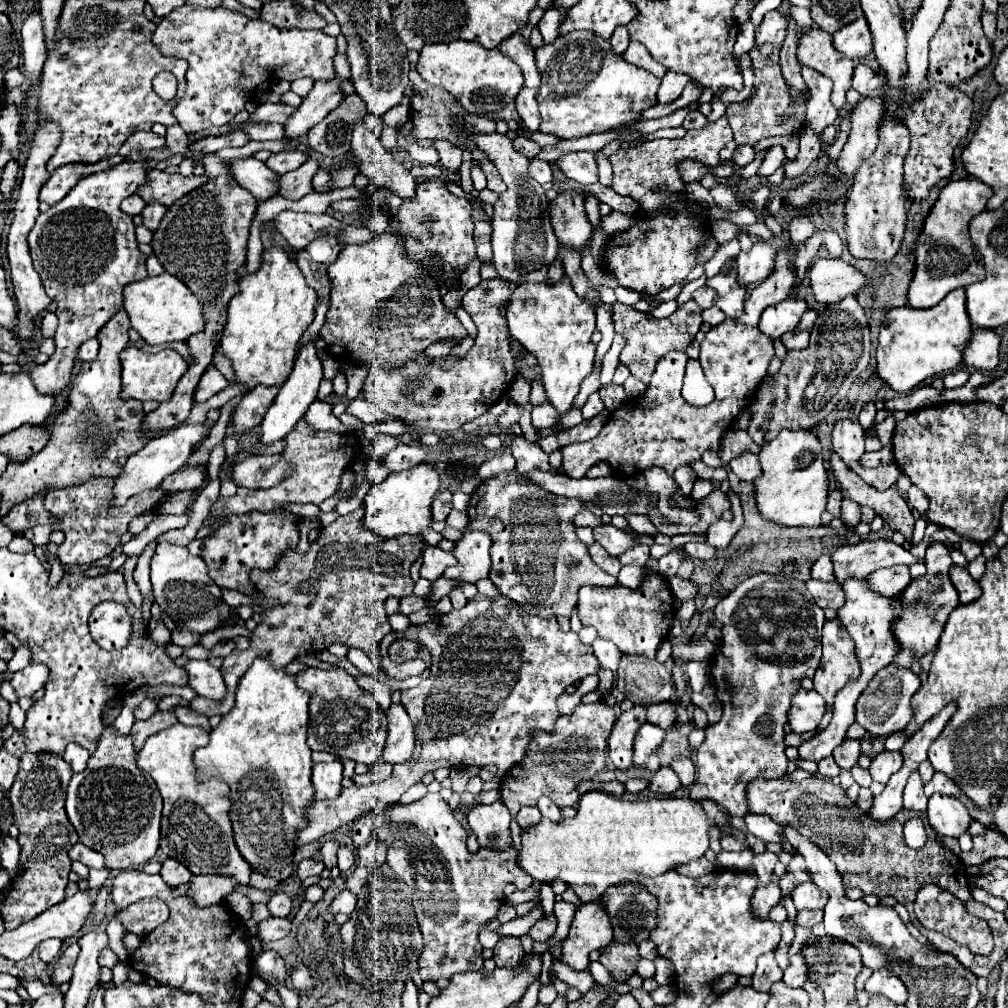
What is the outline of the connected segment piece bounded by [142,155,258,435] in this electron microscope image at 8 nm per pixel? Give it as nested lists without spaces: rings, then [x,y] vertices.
[[[206,155],[202,159],[208,175],[208,183],[190,191],[182,199],[178,199],[174,205],[168,207],[160,227],[154,231],[152,247],[158,261],[164,265],[164,269],[182,279],[196,297],[202,299],[206,309],[206,327],[202,333],[192,335],[188,339],[188,347],[192,349],[192,365],[188,367],[186,375],[180,379],[174,395],[170,401],[164,401],[158,405],[156,411],[148,413],[142,421],[142,431],[146,435],[156,435],[158,431],[176,427],[176,423],[182,423],[188,419],[192,409],[192,397],[198,387],[198,381],[202,373],[212,363],[212,355],[216,349],[216,335],[220,335],[220,325],[224,325],[226,319],[226,305],[232,295],[236,295],[236,269],[244,265],[246,261],[246,241],[248,241],[248,229],[250,221],[256,213],[258,201],[252,193],[244,191],[228,171],[224,171],[224,161],[216,155]]]

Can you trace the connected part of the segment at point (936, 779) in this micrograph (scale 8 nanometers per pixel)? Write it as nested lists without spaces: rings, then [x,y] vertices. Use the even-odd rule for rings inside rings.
[[[936,771],[934,777],[926,783],[924,793],[926,793],[926,797],[930,797],[932,793],[944,793],[944,795],[954,795],[954,797],[958,797],[958,795],[960,795],[960,787],[958,787],[948,775]]]

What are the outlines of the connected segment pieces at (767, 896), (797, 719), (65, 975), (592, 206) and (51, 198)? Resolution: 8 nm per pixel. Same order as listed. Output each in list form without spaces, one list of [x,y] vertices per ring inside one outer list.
[[[748,869],[746,873],[758,881],[756,891],[754,891],[754,897],[752,897],[752,909],[754,909],[754,915],[756,915],[756,917],[762,917],[762,919],[768,919],[768,911],[770,911],[772,905],[776,905],[776,903],[780,901],[782,891],[780,891],[778,883],[774,883],[774,881],[770,881],[768,885],[760,883],[760,879],[758,879],[758,875],[756,875],[754,869]]]
[[[800,689],[796,693],[796,699],[792,701],[788,723],[794,733],[808,733],[808,731],[818,729],[824,711],[826,711],[826,703],[816,691]]]
[[[72,943],[72,945],[60,955],[60,959],[54,963],[52,983],[62,985],[62,983],[70,981],[70,977],[72,977],[72,969],[74,969],[76,959],[78,959],[78,953],[80,953],[80,945],[78,945],[78,943]]]
[[[592,195],[586,197],[586,211],[588,211],[588,219],[590,219],[592,225],[600,223],[600,209],[598,209],[598,203],[600,203],[600,201],[598,201],[596,197],[592,197]]]
[[[114,155],[112,159],[104,159],[95,164],[70,163],[70,165],[62,165],[50,175],[50,179],[40,189],[40,201],[48,203],[48,205],[54,205],[54,203],[58,203],[60,199],[66,197],[70,187],[74,187],[80,177],[110,169],[110,167],[122,163],[122,161],[124,161],[124,157]]]

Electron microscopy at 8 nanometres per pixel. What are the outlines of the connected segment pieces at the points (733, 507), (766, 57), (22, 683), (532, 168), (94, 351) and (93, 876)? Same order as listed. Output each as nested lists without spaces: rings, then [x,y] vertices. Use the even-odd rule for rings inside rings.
[[[730,489],[728,493],[728,499],[730,499],[730,511],[732,511],[732,521],[726,521],[724,517],[720,517],[716,523],[712,523],[708,527],[708,533],[706,533],[706,543],[712,545],[712,547],[726,547],[732,537],[738,533],[738,529],[742,527],[744,523],[744,517],[742,517],[742,507],[740,507],[740,499],[738,495]]]
[[[764,43],[756,45],[748,57],[752,61],[754,71],[754,87],[756,93],[746,103],[730,103],[726,107],[726,119],[734,131],[734,141],[738,145],[744,143],[758,143],[764,137],[784,137],[784,135],[796,135],[806,127],[806,103],[808,103],[808,91],[804,91],[804,101],[792,101],[790,85],[786,83],[782,69],[780,69],[780,45]]]
[[[34,661],[28,667],[16,671],[14,679],[10,683],[16,689],[18,697],[24,697],[24,695],[30,697],[34,691],[38,691],[38,689],[42,689],[46,685],[48,675],[50,675],[50,669],[44,667],[44,663]]]
[[[530,159],[530,165],[528,165],[528,173],[540,183],[550,183],[552,181],[552,165],[546,163],[546,161],[540,161],[540,159]]]
[[[88,339],[82,347],[80,347],[80,351],[78,351],[78,359],[82,359],[82,361],[92,361],[92,359],[96,359],[98,357],[98,339]]]
[[[107,867],[101,870],[90,869],[88,878],[89,889],[100,889],[109,877],[110,871]]]

